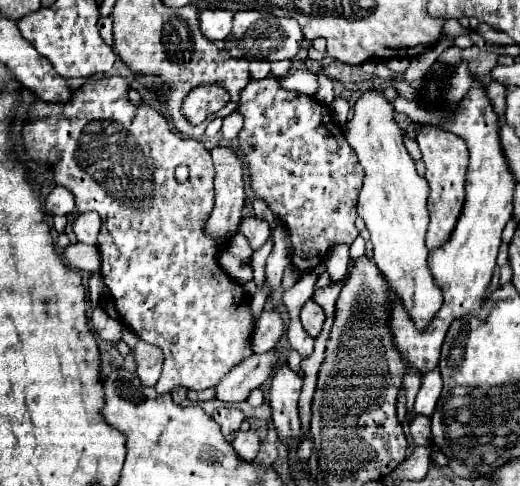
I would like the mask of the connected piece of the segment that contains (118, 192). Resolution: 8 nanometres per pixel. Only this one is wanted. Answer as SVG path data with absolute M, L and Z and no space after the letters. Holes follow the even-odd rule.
M110 77L88 81L82 89L74 91L66 105L36 101L32 105L36 119L24 125L24 147L36 161L50 161L54 165L56 185L74 193L78 213L100 213L100 273L110 289L118 317L142 341L154 343L164 351L162 375L154 389L158 393L170 393L176 387L204 390L215 387L242 359L252 355L254 319L250 315L250 295L220 267L218 255L224 243L204 235L204 225L214 205L210 151L202 141L184 139L172 131L168 119L150 105L134 107L128 101L128 87L124 77ZM180 163L190 167L190 177L184 183L178 183L174 177L174 169ZM186 343L196 349L180 353L180 347L186 347Z

